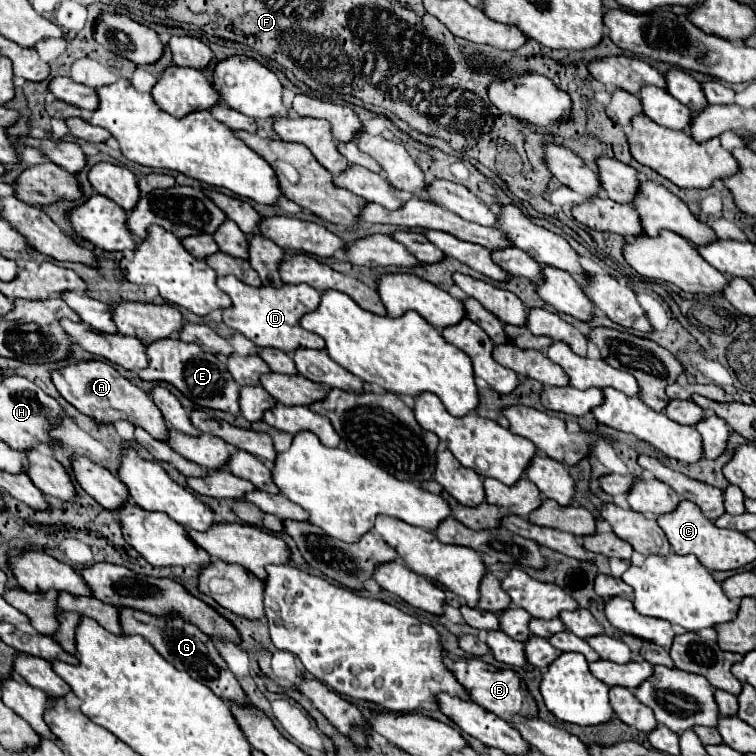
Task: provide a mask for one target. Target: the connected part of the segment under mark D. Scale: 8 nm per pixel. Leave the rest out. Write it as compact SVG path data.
M226 275L226 277L218 277L216 285L228 293L228 297L232 299L232 307L222 309L222 317L224 323L234 329L240 331L244 337L248 337L250 341L254 341L254 345L258 347L276 347L282 349L286 353L292 353L294 349L324 349L324 339L318 337L316 333L310 333L306 329L300 327L298 319L302 313L314 311L316 303L320 303L320 293L304 283L300 285L280 285L280 287L272 287L272 285L262 285L262 287L250 287L246 283L242 283L240 279Z

